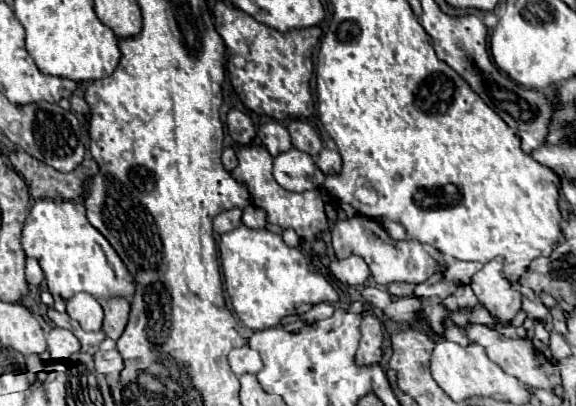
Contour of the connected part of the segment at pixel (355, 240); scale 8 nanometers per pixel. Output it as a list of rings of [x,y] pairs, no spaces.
[[[356,214],[346,220],[338,220],[332,228],[332,248],[336,252],[336,258],[348,258],[348,256],[360,256],[370,266],[370,272],[374,280],[380,286],[388,286],[392,282],[410,282],[420,284],[426,282],[430,276],[440,272],[438,262],[424,250],[424,246],[416,240],[392,240],[388,232],[382,228],[380,222],[374,218]]]

